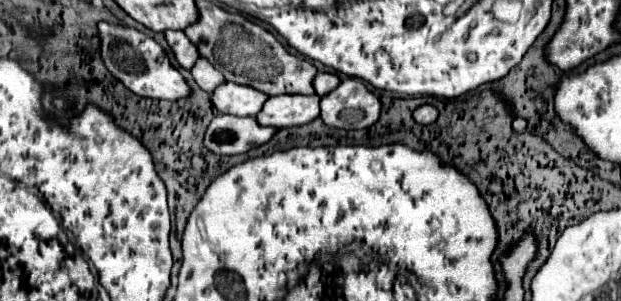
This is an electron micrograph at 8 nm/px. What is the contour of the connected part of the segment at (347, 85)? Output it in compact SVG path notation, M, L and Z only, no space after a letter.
M345 78L333 92L321 98L321 118L327 126L359 130L379 120L381 100L369 92L361 78Z

